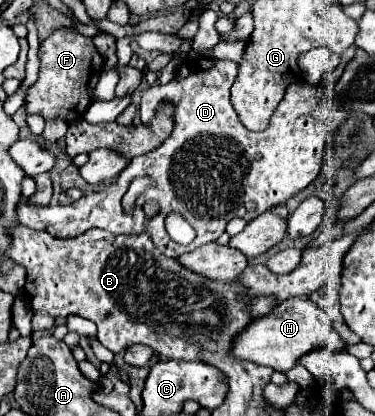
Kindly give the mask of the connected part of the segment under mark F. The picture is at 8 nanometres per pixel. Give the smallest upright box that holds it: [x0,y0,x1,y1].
[24,27,104,123]

